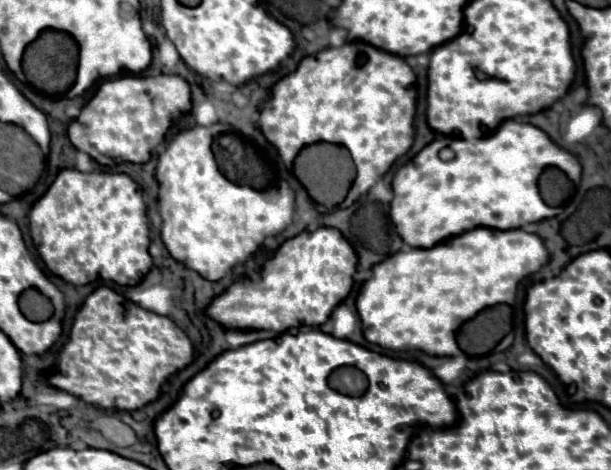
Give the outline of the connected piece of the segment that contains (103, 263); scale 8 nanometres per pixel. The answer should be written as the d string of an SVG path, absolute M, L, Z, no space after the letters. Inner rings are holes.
M66 168L58 174L50 190L32 206L30 210L30 234L32 240L38 240L38 252L46 266L76 286L88 284L94 276L100 280L112 280L122 286L136 286L148 274L152 266L152 258L148 254L150 246L150 228L146 216L144 196L138 184L124 173L114 172L78 172L74 168ZM78 246L86 248L86 254L78 254Z

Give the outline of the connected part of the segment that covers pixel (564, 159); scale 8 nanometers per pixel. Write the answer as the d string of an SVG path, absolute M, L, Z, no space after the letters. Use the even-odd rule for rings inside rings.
M506 120L496 134L476 140L438 138L396 172L390 218L402 240L414 248L432 248L478 226L522 228L562 212L562 208L550 208L538 192L538 176L546 166L564 170L572 180L581 178L578 158L528 122ZM444 146L456 152L454 160L444 162L438 158Z

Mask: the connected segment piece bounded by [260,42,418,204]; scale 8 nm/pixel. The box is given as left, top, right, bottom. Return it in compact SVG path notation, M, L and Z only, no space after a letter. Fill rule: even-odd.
M348 42L340 48L326 48L314 56L306 56L296 72L272 88L270 100L260 110L260 128L278 148L286 166L292 166L302 146L314 142L344 144L358 168L348 200L344 200L344 204L354 204L414 142L418 92L412 80L416 82L416 74L406 60L370 44ZM358 52L368 54L366 66L356 66Z

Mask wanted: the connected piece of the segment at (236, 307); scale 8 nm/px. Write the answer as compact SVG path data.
M318 228L286 240L262 268L262 280L240 280L212 300L206 314L224 328L286 332L302 326L322 326L332 310L350 294L356 272L356 250L336 232Z

